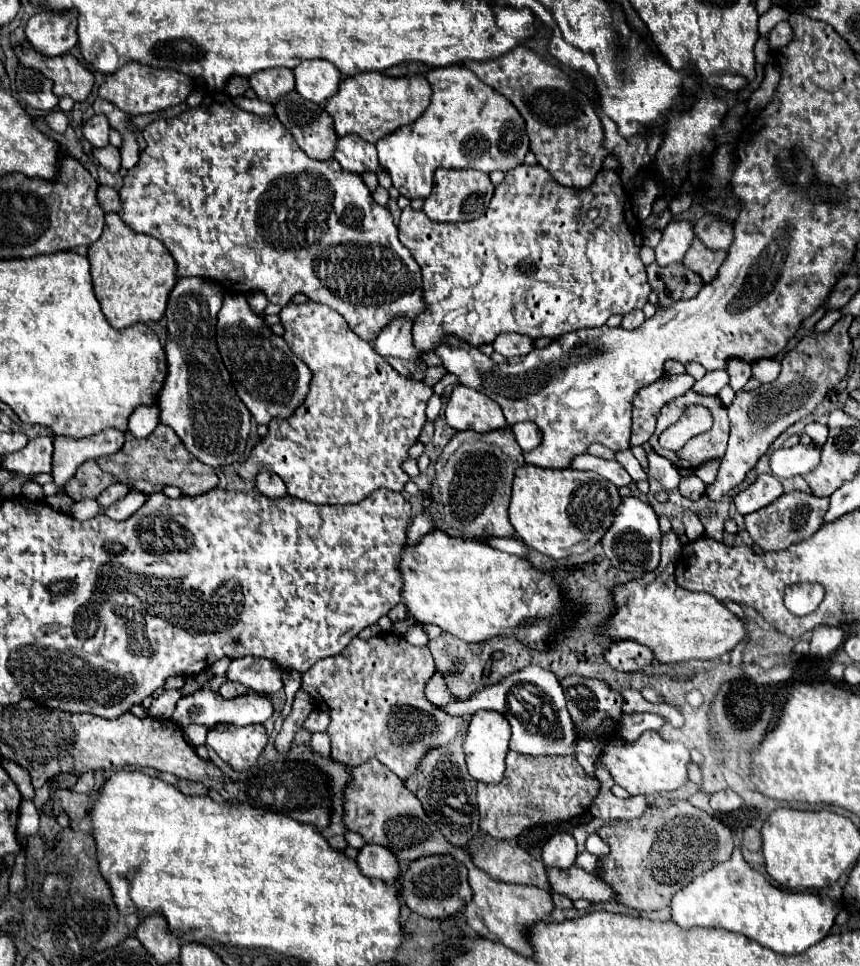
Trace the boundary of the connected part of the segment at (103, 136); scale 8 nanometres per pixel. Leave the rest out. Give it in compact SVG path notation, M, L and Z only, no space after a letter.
M93 115L89 121L83 123L83 137L93 145L93 147L105 147L109 145L109 121L105 115Z

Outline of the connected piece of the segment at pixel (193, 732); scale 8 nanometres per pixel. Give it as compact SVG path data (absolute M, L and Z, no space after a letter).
M189 725L189 727L185 727L185 729L183 729L185 739L187 739L191 745L195 745L195 747L205 745L207 731L209 731L209 727L203 727L203 725Z

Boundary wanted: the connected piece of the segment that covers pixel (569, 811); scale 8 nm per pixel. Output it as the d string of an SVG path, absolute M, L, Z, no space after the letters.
M509 751L505 757L505 779L497 785L477 785L477 805L481 817L479 827L495 839L511 841L531 825L567 821L581 815L591 807L593 799L599 795L599 789L601 783L585 773L575 755L533 757Z

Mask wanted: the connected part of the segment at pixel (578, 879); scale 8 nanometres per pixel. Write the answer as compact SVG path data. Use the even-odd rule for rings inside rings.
M573 865L565 871L549 869L549 883L553 893L563 893L571 899L589 899L593 903L599 901L617 901L617 893L611 885L607 885L601 877L583 871Z

